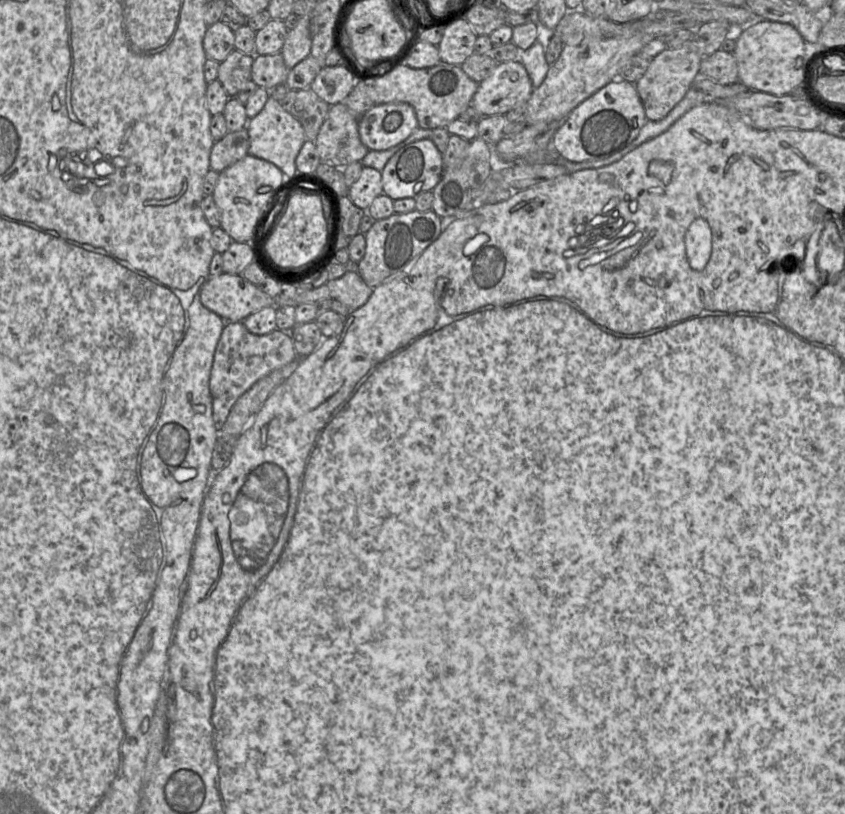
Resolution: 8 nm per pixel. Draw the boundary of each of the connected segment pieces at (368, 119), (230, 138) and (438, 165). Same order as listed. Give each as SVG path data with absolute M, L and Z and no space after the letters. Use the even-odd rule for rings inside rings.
M406 103L378 104L359 117L361 142L371 151L383 151L402 143L417 128L415 110Z
M245 128L228 132L213 144L210 169L218 173L249 154L249 134Z
M430 139L418 140L398 150L381 171L383 193L393 201L415 198L418 194L432 191L443 174L443 154Z

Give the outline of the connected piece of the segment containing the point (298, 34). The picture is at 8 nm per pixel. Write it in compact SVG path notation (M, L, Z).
M319 1L306 3L306 14L299 18L297 25L288 31L284 45L280 51L285 65L291 69L303 59L310 56L311 36L309 23L311 13Z

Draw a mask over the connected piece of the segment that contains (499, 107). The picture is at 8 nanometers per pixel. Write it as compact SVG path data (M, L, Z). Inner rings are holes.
M517 61L498 63L474 94L471 107L483 117L505 115L517 107L525 107L533 91L529 75Z

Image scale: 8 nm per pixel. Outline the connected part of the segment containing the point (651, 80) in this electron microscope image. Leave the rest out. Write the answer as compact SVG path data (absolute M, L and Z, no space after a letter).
M681 46L665 49L650 61L644 75L635 83L648 120L663 119L683 99L699 74L702 59L694 49Z

